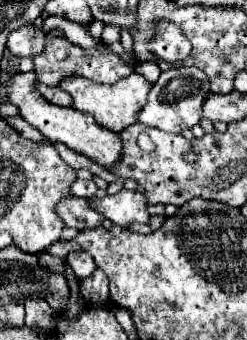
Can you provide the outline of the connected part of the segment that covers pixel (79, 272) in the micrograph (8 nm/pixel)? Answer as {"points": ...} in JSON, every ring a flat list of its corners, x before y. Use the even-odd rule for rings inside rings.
{"points":[[84,250,68,254,66,260,68,260,68,264,72,266,72,270,74,270,74,274,76,274,78,278,86,278,86,276,90,276,90,274,96,270,94,258,92,258,88,252,84,252]]}

